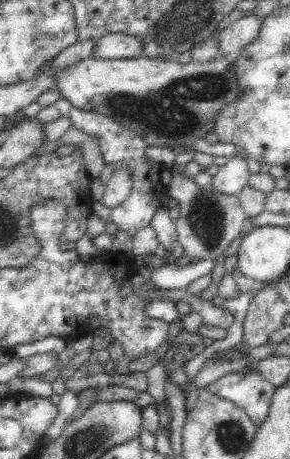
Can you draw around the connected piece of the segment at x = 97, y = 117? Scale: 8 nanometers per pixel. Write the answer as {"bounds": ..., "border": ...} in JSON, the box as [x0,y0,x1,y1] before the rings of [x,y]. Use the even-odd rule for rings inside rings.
{"bounds":[35,98,172,236],"border":[[[59,98],[48,107],[41,108],[35,117],[44,125],[51,123],[50,121],[67,117],[74,128],[97,138],[104,166],[111,166],[113,172],[123,168],[131,178],[131,191],[129,191],[128,199],[119,207],[110,210],[110,220],[118,230],[127,232],[130,236],[137,230],[149,226],[149,221],[167,196],[167,187],[172,180],[172,170],[171,165],[159,163],[145,155],[147,148],[151,147],[145,135],[131,132],[131,129],[117,124],[112,117],[77,109],[71,105],[71,102],[63,98]]]}

